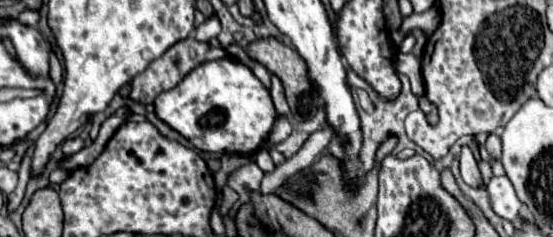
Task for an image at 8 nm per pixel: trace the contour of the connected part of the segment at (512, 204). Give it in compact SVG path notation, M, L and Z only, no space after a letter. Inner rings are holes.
M492 177L490 183L486 185L488 193L490 193L490 201L492 201L492 209L508 219L508 221L516 221L518 217L518 211L522 207L520 199L516 197L516 191L510 183L508 177Z

